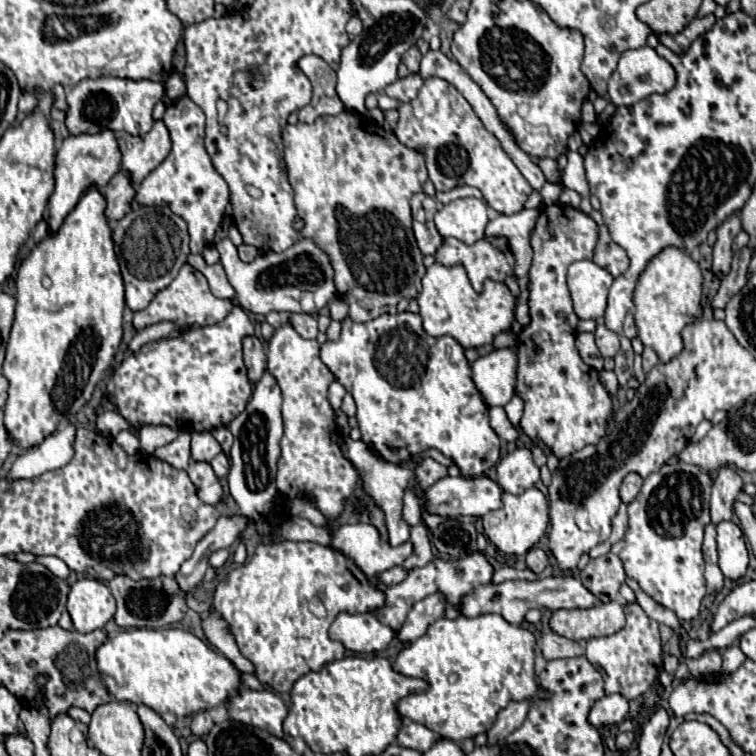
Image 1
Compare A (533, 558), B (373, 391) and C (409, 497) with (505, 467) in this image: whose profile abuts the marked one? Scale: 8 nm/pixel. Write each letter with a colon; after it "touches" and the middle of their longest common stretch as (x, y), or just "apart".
A: apart
B: touches (498, 461)
C: apart

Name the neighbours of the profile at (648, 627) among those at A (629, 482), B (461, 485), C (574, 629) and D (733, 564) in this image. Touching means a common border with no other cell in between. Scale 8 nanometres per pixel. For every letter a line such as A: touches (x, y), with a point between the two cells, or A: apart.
A: apart
B: apart
C: touches (616, 631)
D: apart

